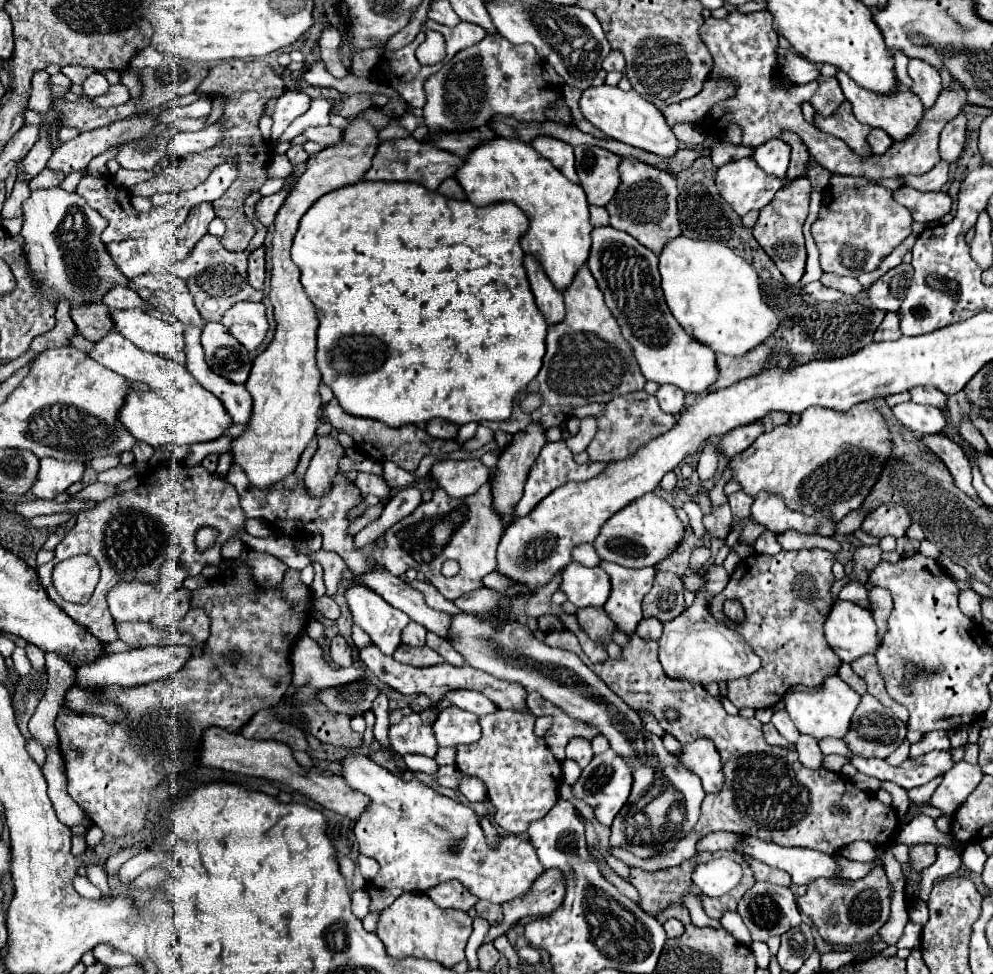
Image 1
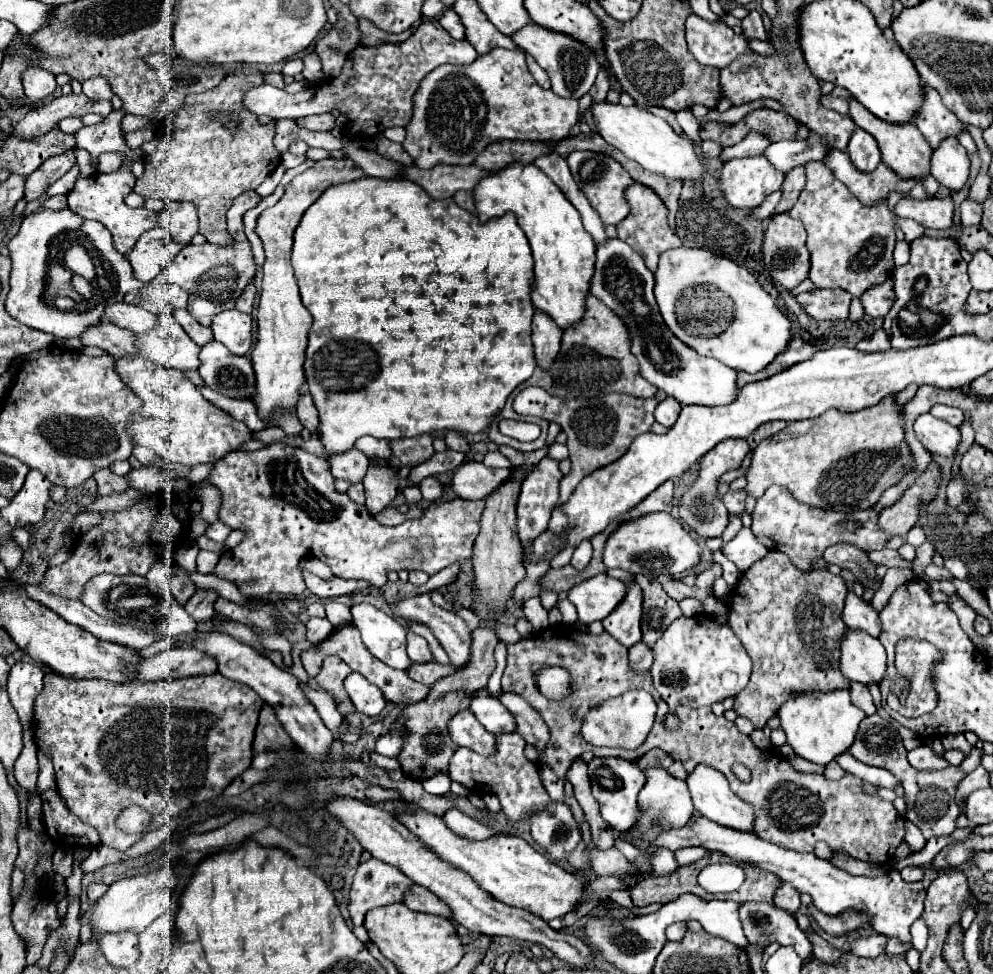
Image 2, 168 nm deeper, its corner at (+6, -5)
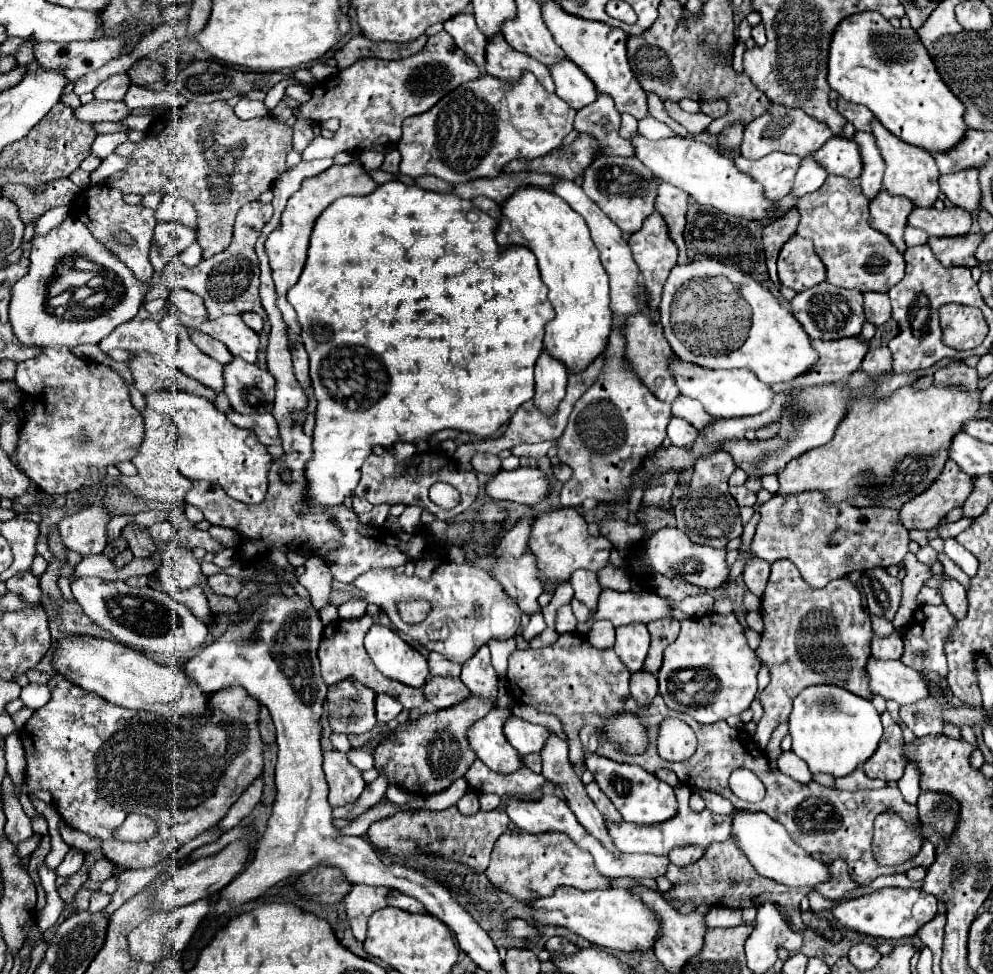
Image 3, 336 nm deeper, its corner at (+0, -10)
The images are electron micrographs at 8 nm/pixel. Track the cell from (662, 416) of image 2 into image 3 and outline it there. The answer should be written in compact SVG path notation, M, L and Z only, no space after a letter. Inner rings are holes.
M671 415L669 425L667 425L667 437L671 439L673 445L687 447L687 445L691 445L691 441L695 441L697 429L693 425L689 425L687 421L683 421L681 417Z

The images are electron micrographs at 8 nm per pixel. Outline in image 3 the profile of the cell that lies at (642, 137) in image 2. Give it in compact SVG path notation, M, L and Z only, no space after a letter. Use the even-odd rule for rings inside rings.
M639 131L629 139L635 157L661 181L667 181L691 197L695 197L701 205L711 205L723 213L745 217L745 219L763 219L775 213L775 203L763 197L761 185L751 177L745 177L735 163L723 153L715 151L707 143L695 141L691 137L667 137L661 141L647 141Z

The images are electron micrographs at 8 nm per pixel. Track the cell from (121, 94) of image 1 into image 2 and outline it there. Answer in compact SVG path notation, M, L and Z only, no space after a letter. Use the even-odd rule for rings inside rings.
M70 93L69 96L53 98L45 102L39 108L31 108L21 122L15 126L15 134L21 134L25 138L35 138L43 132L49 132L57 126L59 120L69 116L83 116L89 112L109 116L113 110L111 102L97 102L83 96L83 94Z

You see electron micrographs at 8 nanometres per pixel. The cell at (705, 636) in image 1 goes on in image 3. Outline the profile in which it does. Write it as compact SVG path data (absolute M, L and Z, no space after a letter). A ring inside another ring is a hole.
M733 613L689 617L681 621L677 641L665 649L663 665L657 673L659 693L671 709L687 713L701 723L715 723L729 715L739 715L751 705L757 695L759 667L761 663L749 649L743 627Z

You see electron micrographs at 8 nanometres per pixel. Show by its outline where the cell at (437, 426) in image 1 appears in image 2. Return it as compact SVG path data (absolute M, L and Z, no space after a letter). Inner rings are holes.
M447 432L447 436L445 436L445 442L447 442L447 446L451 448L451 450L457 450L457 452L469 452L471 448L469 448L469 442L465 440L465 436L461 436L461 432Z

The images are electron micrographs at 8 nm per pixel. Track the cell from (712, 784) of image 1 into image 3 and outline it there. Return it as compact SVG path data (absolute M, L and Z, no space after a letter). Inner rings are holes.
M735 809L731 813L731 837L735 839L737 847L747 855L751 865L763 875L771 877L779 883L791 885L791 887L813 887L815 883L827 881L827 865L815 861L813 857L807 857L807 853L791 841L783 825L767 817L767 813L753 813L747 809Z

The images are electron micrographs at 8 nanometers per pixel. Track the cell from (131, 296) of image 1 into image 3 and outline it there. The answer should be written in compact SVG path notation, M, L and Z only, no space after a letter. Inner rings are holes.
M131 319L119 325L109 337L105 337L99 347L107 353L111 349L125 349L125 351L159 351L165 335L157 321L153 319Z

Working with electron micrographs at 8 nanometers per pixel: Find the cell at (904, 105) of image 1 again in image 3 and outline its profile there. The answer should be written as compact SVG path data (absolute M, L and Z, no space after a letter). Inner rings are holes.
M875 119L871 121L871 133L875 135L879 151L887 163L885 177L883 177L883 189L889 191L891 195L909 197L913 201L913 205L917 205L917 207L931 207L935 203L935 199L939 197L939 185L937 185L939 169L935 165L933 155L921 147L901 141L899 137L895 137L887 129L883 129L883 125L879 125L879 121L875 121Z

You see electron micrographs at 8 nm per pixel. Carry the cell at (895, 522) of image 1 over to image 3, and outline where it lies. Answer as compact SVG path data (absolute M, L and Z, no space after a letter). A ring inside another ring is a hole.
M947 461L941 475L927 487L927 491L923 491L921 495L913 497L911 501L907 501L901 509L899 509L899 521L907 531L913 529L933 529L935 525L939 525L943 521L943 517L953 509L953 507L961 507L965 503L965 499L971 493L971 477L965 475L955 461Z

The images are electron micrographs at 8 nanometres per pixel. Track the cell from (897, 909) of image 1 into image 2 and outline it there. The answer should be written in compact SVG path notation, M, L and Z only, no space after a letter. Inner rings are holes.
M871 934L871 936L865 936L865 938L857 938L851 944L849 952L853 952L855 956L861 956L861 958L875 958L885 950L885 944L887 944L885 936Z

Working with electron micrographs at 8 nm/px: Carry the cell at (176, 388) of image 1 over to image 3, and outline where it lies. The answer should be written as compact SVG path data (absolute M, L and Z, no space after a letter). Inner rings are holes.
M159 389L155 393L145 395L147 407L159 415L173 417L177 435L175 449L179 451L179 473L183 477L195 481L211 481L225 489L225 493L243 503L259 503L267 493L267 469L271 465L271 455L265 445L251 433L251 429L241 429L227 421L225 413L221 413L209 399L179 393L171 389Z

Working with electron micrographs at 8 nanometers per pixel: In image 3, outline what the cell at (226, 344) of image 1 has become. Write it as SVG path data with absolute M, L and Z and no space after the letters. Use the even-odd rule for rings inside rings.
M233 357L223 365L225 395L239 413L271 413L275 399L275 379L269 371L259 369L255 363L247 363Z

